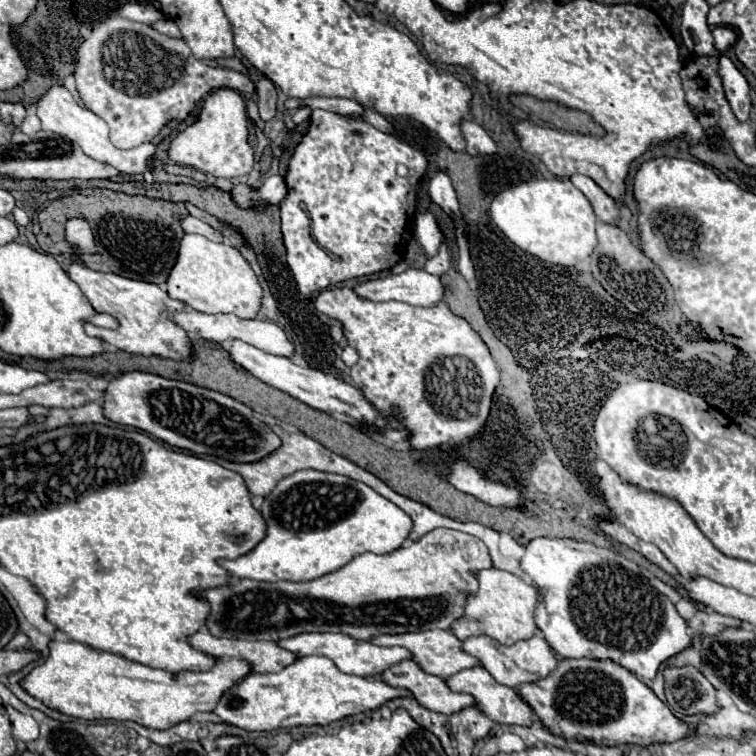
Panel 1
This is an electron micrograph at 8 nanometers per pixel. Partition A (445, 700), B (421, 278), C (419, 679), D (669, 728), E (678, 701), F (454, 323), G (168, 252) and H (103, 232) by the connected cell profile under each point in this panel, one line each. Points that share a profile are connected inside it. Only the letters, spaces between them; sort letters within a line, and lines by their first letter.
A C
B
D
E
F
G H

